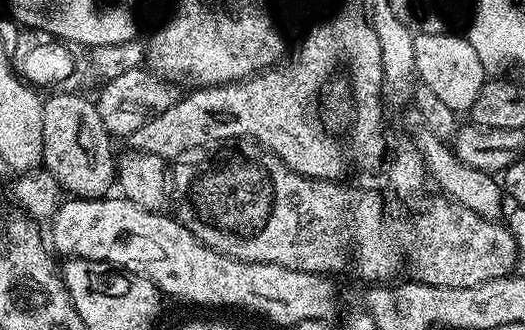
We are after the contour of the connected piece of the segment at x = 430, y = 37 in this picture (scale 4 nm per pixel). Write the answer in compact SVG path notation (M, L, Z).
M424 30L420 31L413 42L413 58L415 59L416 77L418 77L422 83L427 84L429 86L429 90L433 90L433 94L437 94L437 98L441 98L444 109L450 110L456 114L463 114L470 110L473 106L473 102L477 102L477 94L481 94L481 86L485 79L485 73L483 73L485 72L485 65L481 62L481 58L477 58L477 50L473 50L473 46L467 41L466 35L459 34L459 36L450 36L450 31L447 30L437 34L429 34Z

